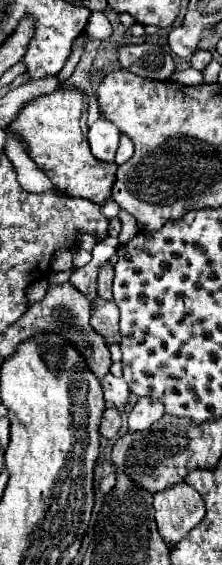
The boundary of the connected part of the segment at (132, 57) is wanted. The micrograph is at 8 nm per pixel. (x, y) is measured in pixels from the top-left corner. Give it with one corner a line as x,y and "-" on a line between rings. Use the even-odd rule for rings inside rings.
156,43
122,45
118,49
118,61
130,73
146,79
166,81
174,73
174,63
170,53
166,53

